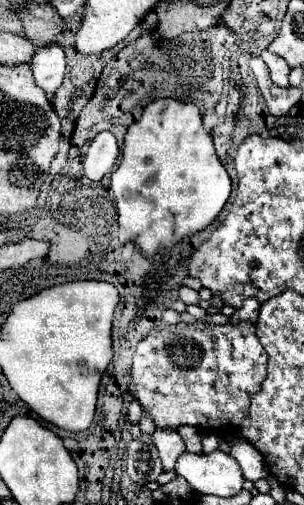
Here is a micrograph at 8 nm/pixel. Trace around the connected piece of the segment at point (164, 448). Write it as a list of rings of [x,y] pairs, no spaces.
[[[153,432],[153,442],[159,450],[159,458],[165,470],[175,470],[177,458],[185,452],[185,442],[179,432]]]

